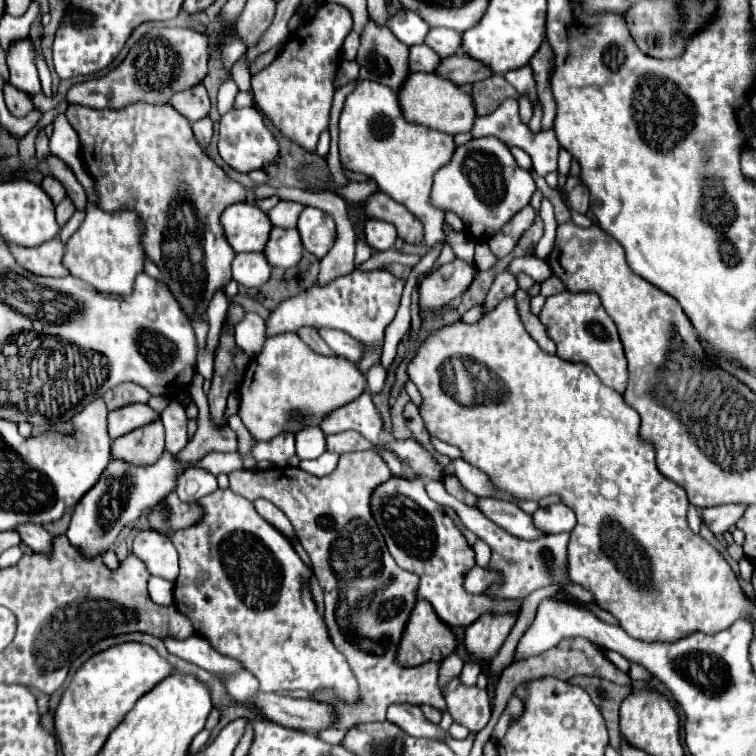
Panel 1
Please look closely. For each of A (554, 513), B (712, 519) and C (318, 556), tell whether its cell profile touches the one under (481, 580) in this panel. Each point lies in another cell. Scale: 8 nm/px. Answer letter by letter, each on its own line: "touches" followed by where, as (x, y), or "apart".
A: apart
B: apart
C: apart

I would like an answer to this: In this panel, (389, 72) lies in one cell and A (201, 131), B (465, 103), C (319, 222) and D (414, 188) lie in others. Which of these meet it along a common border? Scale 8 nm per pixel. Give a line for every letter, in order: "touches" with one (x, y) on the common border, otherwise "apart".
A: apart
B: touches (405, 81)
C: apart
D: touches (381, 83)

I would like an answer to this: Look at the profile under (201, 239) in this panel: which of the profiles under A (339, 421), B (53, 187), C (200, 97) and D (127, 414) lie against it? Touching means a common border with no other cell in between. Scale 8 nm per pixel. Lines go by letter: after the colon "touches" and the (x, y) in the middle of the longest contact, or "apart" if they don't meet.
A: apart
B: apart
C: touches (180, 113)
D: apart

